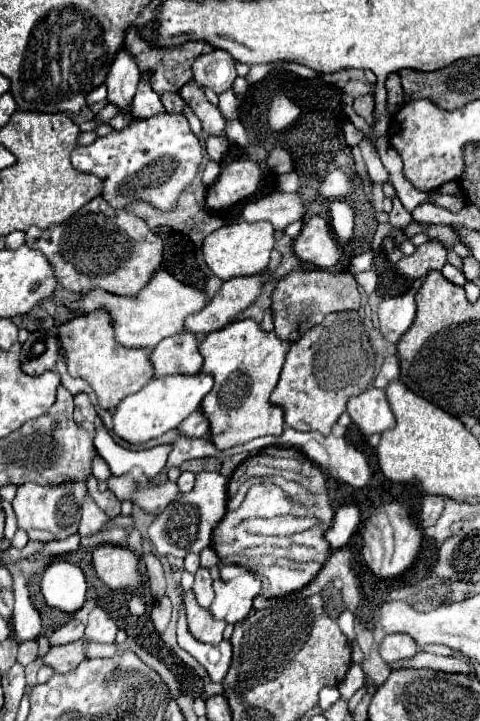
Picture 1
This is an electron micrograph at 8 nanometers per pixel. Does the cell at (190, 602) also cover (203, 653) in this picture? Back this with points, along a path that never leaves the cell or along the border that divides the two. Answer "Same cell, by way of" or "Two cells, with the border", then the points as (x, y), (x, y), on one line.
Two cells, with the border (183, 603), (186, 610), (187, 626), (194, 639), (197, 639), (202, 643), (211, 644), (218, 644), (223, 639)

